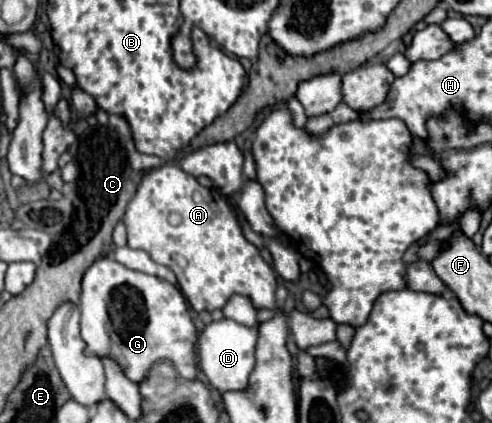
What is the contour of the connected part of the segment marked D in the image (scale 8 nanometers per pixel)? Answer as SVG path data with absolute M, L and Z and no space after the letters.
M221 318L217 322L207 324L205 330L199 334L197 342L199 366L209 378L211 386L217 388L219 392L245 390L249 374L255 366L255 346L257 346L257 328L247 328L229 318Z

